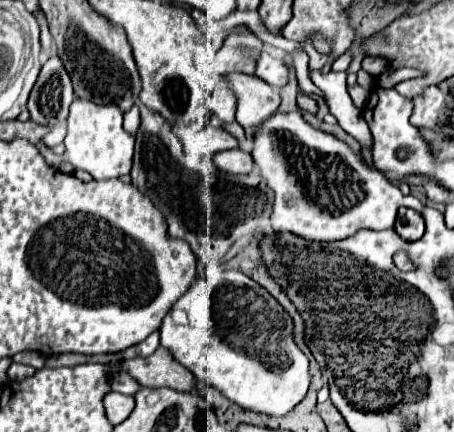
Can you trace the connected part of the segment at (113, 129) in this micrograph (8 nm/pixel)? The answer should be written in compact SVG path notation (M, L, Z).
M75 98L69 108L67 118L67 136L65 136L65 154L63 160L73 164L73 168L89 172L95 180L117 178L129 174L133 158L135 138L123 130L123 112L117 106L101 106L91 100Z

